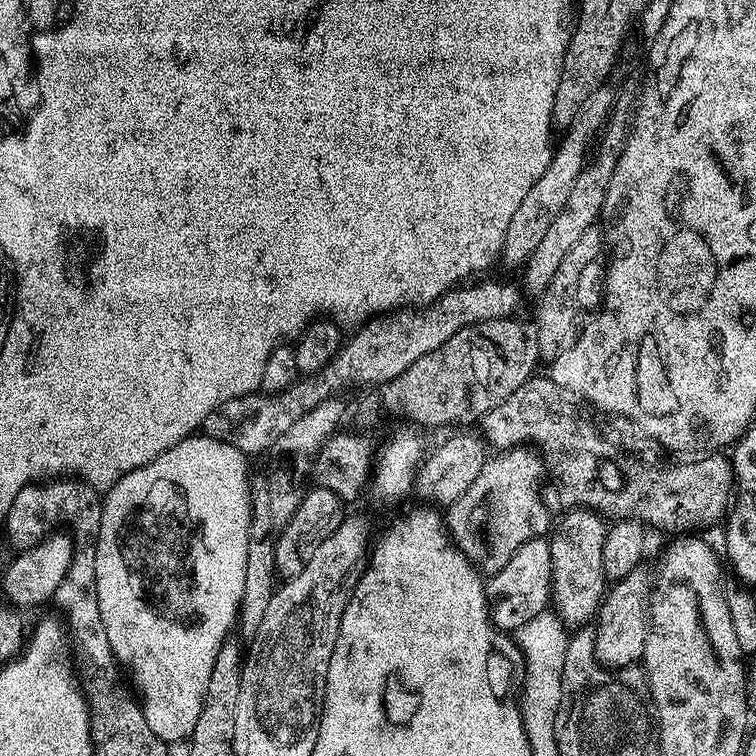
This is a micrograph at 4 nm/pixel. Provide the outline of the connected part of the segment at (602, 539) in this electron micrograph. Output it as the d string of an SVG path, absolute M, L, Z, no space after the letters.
M577 507L564 513L560 525L551 529L548 540L552 563L550 604L566 625L584 626L599 613L600 604L606 595L602 546L606 543L608 524L599 511L592 512L587 507Z

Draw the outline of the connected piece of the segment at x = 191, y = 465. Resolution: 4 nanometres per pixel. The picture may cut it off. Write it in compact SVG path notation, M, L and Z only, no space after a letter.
M193 434L182 442L175 444L170 450L163 452L158 458L151 460L138 470L130 470L103 497L102 522L96 539L96 593L98 594L98 610L102 614L102 626L106 626L106 638L110 638L110 650L116 655L116 663L125 673L132 675L131 687L138 697L141 711L144 712L146 726L154 732L158 739L169 746L187 741L194 726L198 723L198 714L202 714L202 698L206 694L206 685L210 682L210 673L214 670L214 658L218 658L218 650L222 642L229 639L237 612L243 598L246 571L246 544L248 519L250 511L250 477L245 453L240 452L232 444L225 444L209 436Z

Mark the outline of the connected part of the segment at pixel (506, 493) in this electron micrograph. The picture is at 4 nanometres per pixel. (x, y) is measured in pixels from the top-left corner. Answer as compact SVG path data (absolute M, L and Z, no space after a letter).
M521 446L497 451L482 466L482 474L470 482L470 490L462 494L454 503L447 505L446 523L449 535L456 549L461 552L485 577L493 576L527 540L544 538L549 535L548 508L544 505L544 496L540 493L540 483L546 480L546 473L538 462L538 454L535 447Z

